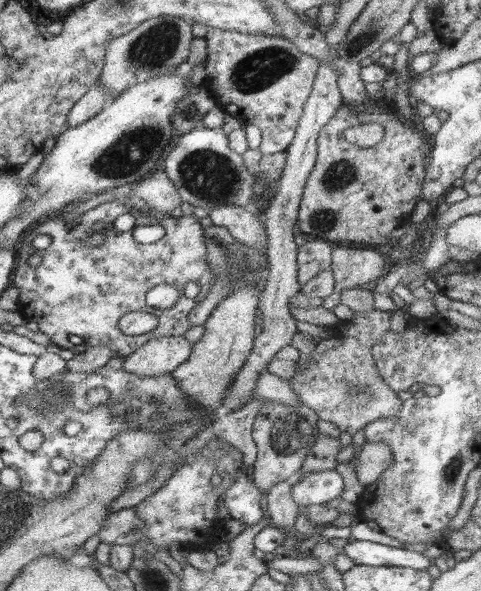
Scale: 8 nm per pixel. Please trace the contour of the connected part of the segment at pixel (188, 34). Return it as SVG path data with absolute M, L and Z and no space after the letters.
M160 16L147 20L136 27L136 30L114 39L107 48L99 81L95 83L98 87L105 87L109 91L106 106L128 87L134 87L136 83L142 83L156 75L163 75L167 71L173 71L181 63L187 63L193 37L191 30L192 26L180 18Z

